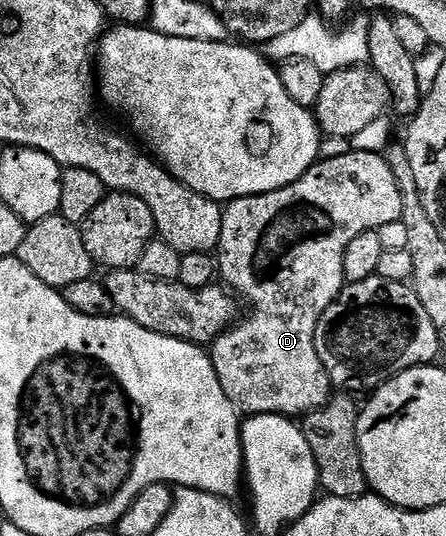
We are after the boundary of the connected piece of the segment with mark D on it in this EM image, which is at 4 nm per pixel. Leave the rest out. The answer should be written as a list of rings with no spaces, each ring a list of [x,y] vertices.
[[[346,150],[346,155],[337,155],[334,159],[318,161],[312,169],[303,173],[299,181],[287,185],[283,189],[275,189],[271,193],[262,195],[248,195],[242,199],[234,199],[223,211],[223,233],[219,233],[219,245],[215,252],[217,269],[226,288],[232,289],[240,298],[249,302],[249,316],[242,318],[236,325],[229,327],[224,334],[218,335],[211,344],[211,358],[213,368],[219,377],[219,385],[223,385],[223,393],[231,401],[231,405],[242,416],[250,415],[284,415],[286,417],[304,417],[315,409],[327,405],[334,398],[335,388],[327,369],[323,369],[323,361],[319,361],[319,353],[315,349],[315,329],[323,317],[323,313],[341,295],[341,290],[347,286],[343,273],[343,257],[347,253],[347,245],[359,237],[359,233],[376,231],[383,225],[402,222],[401,214],[404,211],[403,197],[400,186],[392,172],[384,154],[375,151]]]

